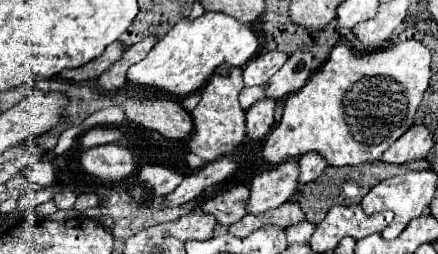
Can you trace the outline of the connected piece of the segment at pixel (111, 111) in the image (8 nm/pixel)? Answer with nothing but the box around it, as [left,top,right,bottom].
[81,106,125,130]

